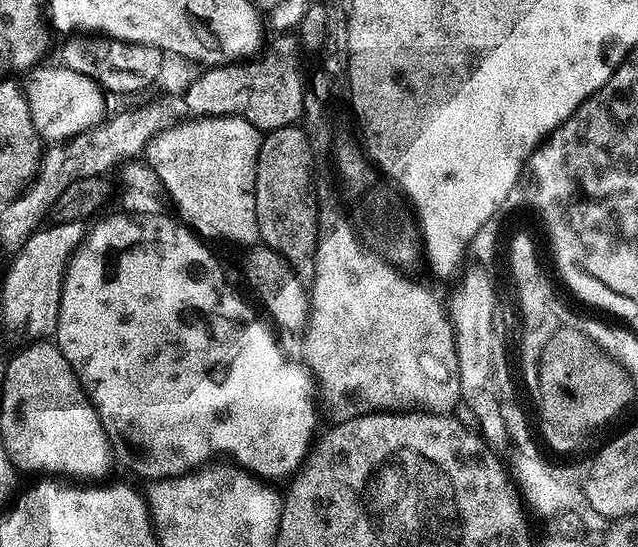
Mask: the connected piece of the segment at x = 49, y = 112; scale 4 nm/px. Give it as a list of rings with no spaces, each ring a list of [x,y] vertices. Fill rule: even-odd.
[[[66,67],[43,68],[36,68],[30,74],[32,77],[25,81],[27,102],[31,108],[33,123],[40,138],[49,143],[61,143],[77,136],[78,133],[89,131],[95,125],[103,124],[105,120],[103,97],[105,98],[105,93],[95,81]]]

